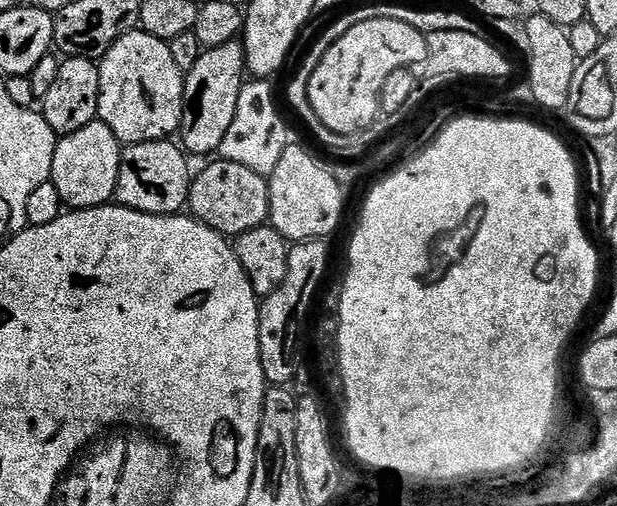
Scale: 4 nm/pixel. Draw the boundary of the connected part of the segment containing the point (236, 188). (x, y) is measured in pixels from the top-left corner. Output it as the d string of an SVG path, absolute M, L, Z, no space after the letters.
M212 159L205 164L204 171L192 179L188 209L195 219L205 222L223 236L240 236L241 233L262 227L270 219L267 181L259 172L241 166L241 162Z

